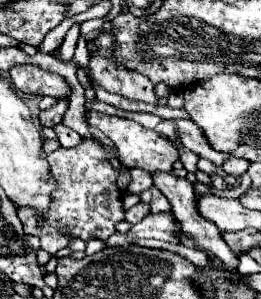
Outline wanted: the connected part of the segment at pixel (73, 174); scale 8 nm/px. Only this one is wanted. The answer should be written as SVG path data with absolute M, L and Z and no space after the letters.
M84 139L78 147L58 147L48 155L48 163L52 175L58 179L58 189L52 193L48 221L38 225L32 209L18 209L24 231L38 235L42 249L50 255L70 243L68 235L88 241L90 237L108 239L112 233L116 233L114 225L124 219L122 195L116 185L118 173L112 169L106 153L102 151L102 145L98 141Z

